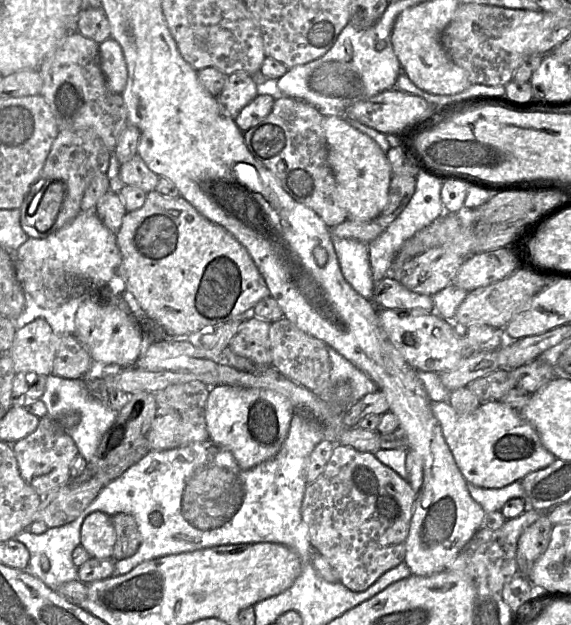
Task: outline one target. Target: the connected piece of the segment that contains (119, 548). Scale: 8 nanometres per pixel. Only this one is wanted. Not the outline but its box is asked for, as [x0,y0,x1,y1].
[111,513,141,560]

